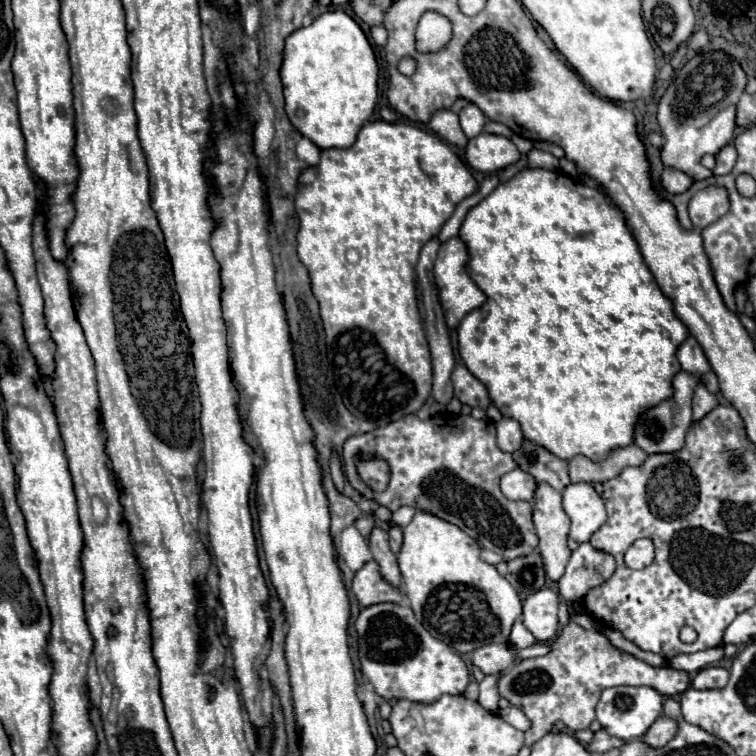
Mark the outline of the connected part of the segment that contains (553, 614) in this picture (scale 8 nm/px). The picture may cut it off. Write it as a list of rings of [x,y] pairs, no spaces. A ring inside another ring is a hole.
[[[542,588],[524,600],[524,626],[534,634],[536,642],[548,642],[558,630],[558,594]]]

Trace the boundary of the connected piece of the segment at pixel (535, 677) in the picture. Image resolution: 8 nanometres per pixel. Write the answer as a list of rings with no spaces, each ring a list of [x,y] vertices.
[[[570,620],[550,642],[550,652],[540,658],[528,658],[506,670],[498,680],[498,692],[512,706],[518,706],[538,730],[538,740],[552,730],[554,722],[562,720],[570,730],[584,730],[596,718],[594,708],[600,692],[612,686],[650,686],[664,696],[678,696],[690,686],[690,676],[676,668],[654,668],[630,654],[610,646],[596,630],[586,630]]]

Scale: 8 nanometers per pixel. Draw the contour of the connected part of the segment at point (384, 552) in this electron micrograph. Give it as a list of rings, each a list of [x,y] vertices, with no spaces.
[[[374,526],[372,532],[370,532],[370,552],[380,566],[380,574],[392,586],[402,588],[402,576],[400,576],[398,562],[396,562],[396,556],[392,554],[392,550],[388,546],[388,532],[382,530],[380,526]]]

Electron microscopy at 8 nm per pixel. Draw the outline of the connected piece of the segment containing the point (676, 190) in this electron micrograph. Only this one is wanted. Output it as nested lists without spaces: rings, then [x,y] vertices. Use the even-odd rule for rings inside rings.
[[[664,168],[664,172],[662,172],[662,186],[670,194],[680,194],[680,192],[686,192],[692,186],[692,178],[686,176],[684,172],[680,172],[678,168]]]

